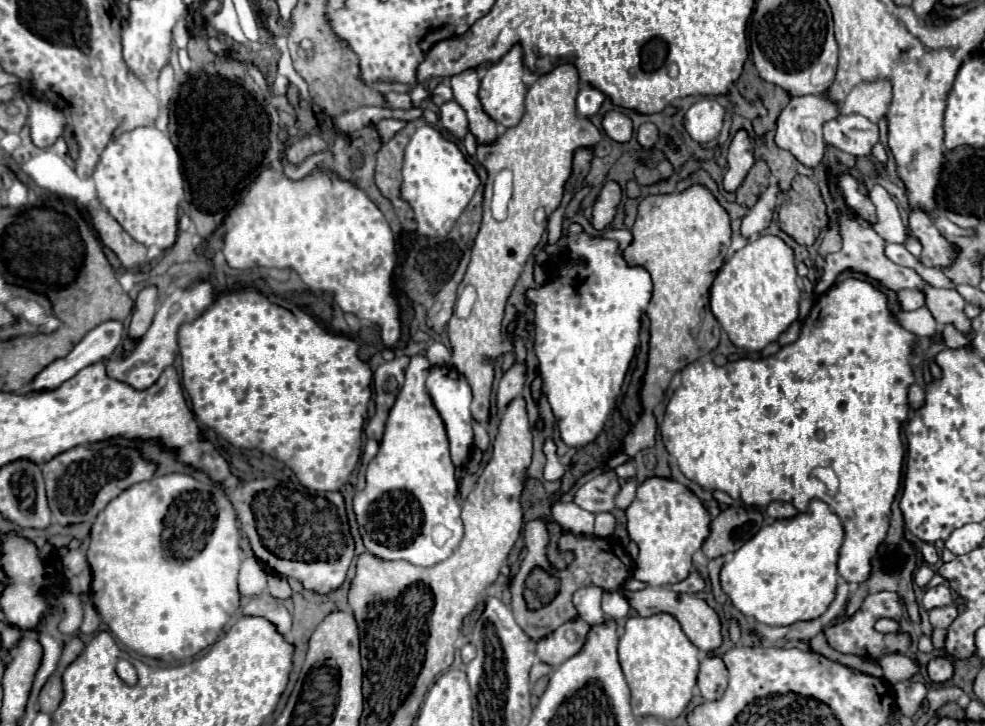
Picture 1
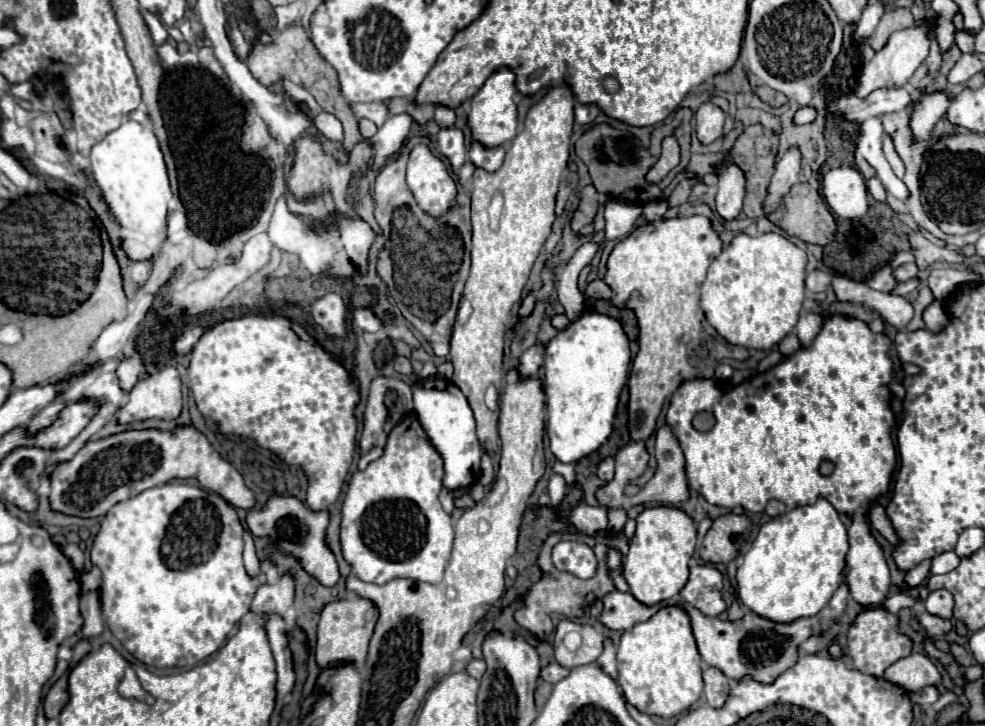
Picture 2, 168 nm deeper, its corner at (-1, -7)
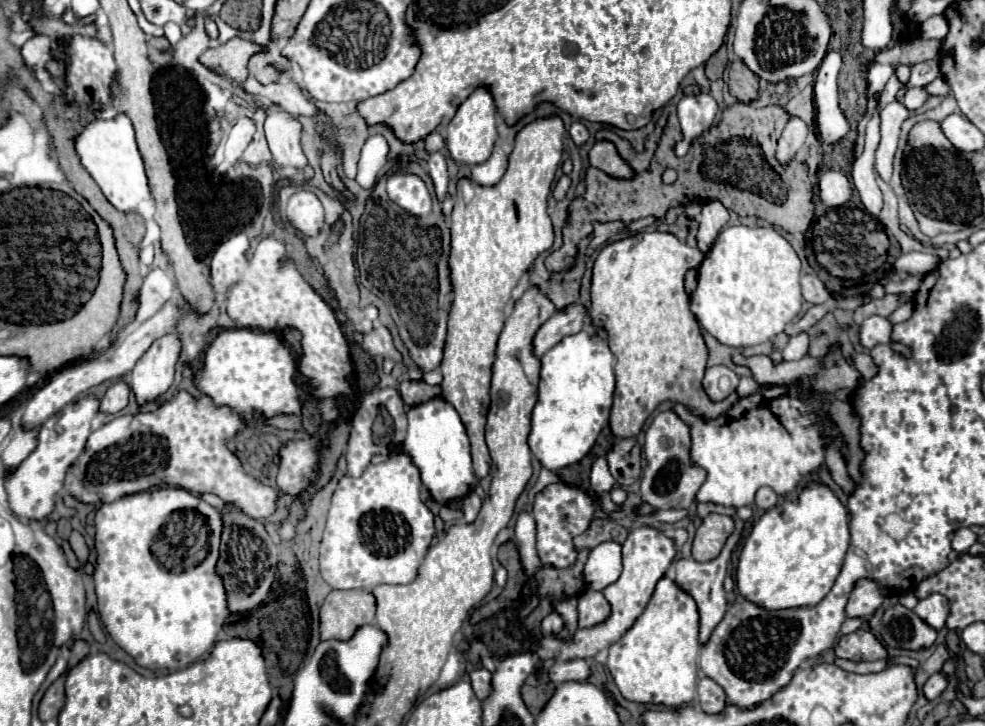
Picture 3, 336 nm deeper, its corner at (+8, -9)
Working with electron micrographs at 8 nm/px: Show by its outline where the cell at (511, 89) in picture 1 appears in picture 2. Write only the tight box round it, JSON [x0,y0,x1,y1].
[468,67,518,147]

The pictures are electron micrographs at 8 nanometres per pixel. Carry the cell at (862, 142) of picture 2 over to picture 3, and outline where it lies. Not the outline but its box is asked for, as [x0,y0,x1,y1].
[867,63,893,111]

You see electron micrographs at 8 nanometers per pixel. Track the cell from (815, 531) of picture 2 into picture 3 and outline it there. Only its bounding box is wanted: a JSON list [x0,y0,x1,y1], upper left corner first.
[737,483,849,609]

